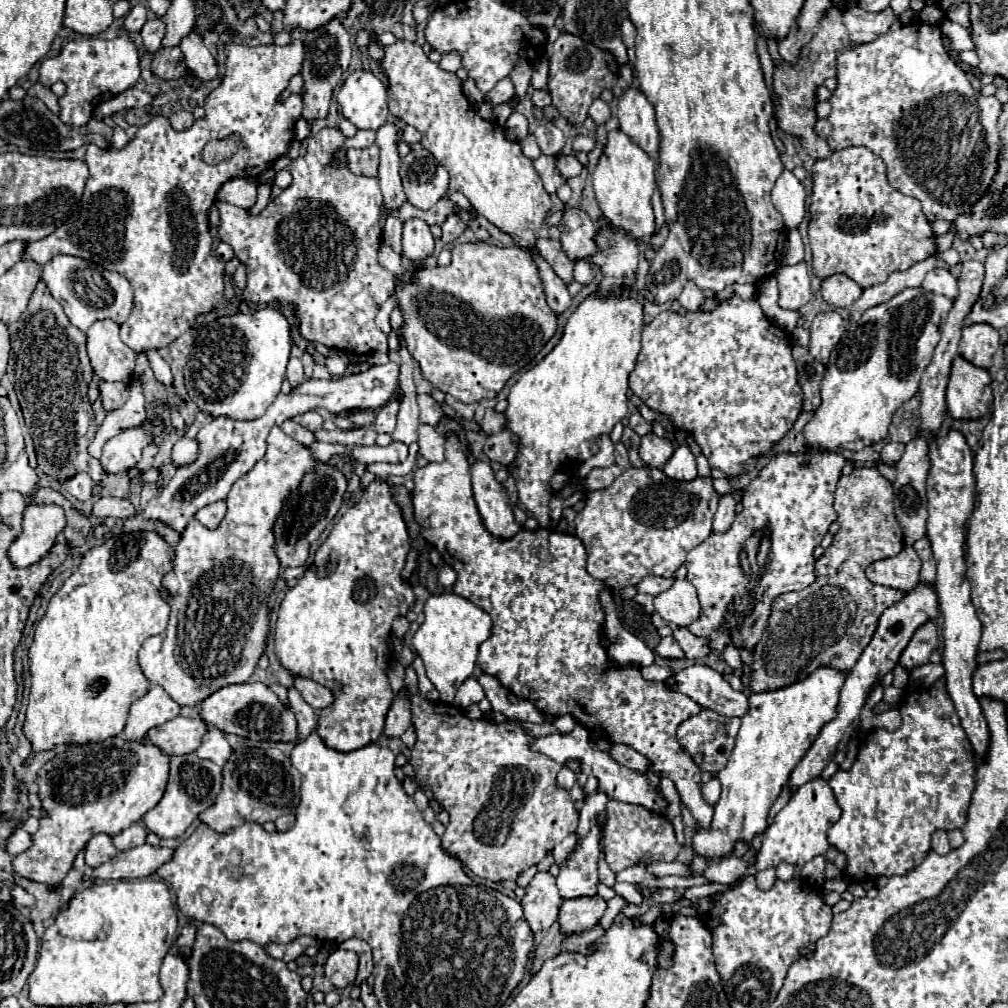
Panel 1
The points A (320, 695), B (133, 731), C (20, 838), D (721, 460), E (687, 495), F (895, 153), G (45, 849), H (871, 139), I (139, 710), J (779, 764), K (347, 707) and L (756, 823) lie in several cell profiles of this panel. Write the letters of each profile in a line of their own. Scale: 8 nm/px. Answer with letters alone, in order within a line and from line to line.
A
B I
C
D
E
F H
G
J L
K

